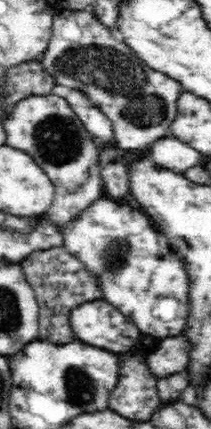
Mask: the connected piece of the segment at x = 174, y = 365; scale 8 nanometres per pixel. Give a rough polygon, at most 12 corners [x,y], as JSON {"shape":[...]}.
{"shape":[[185,334],[158,340],[147,354],[158,379],[185,372],[191,342]]}

